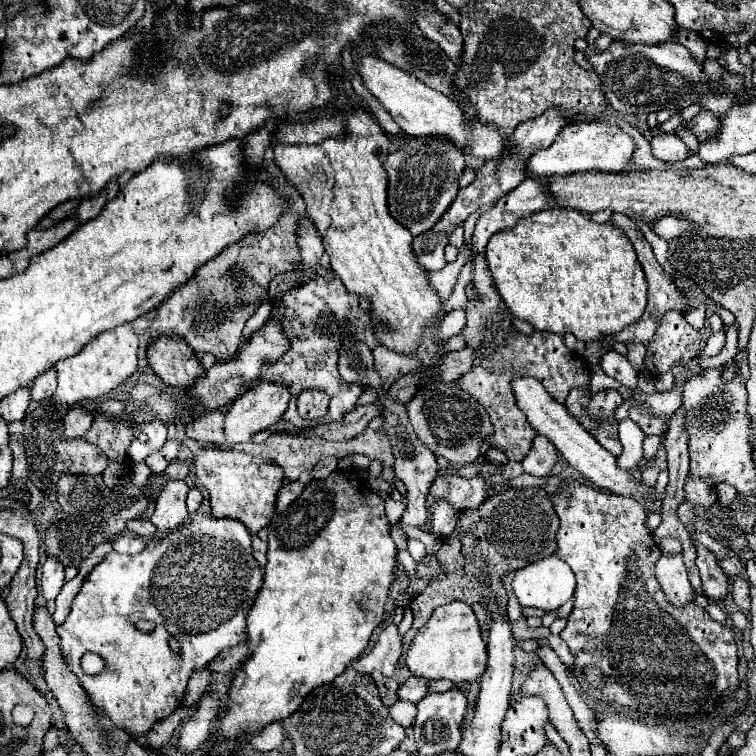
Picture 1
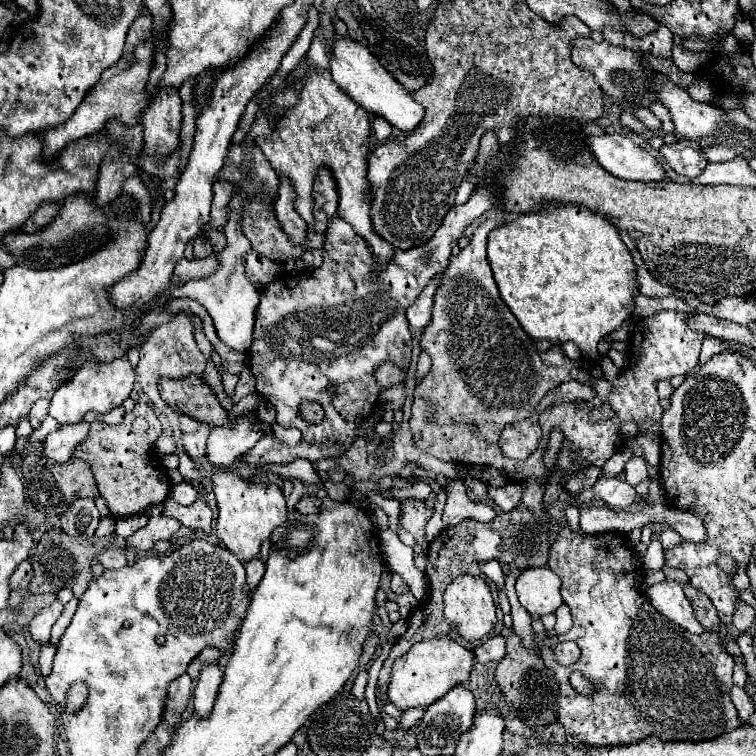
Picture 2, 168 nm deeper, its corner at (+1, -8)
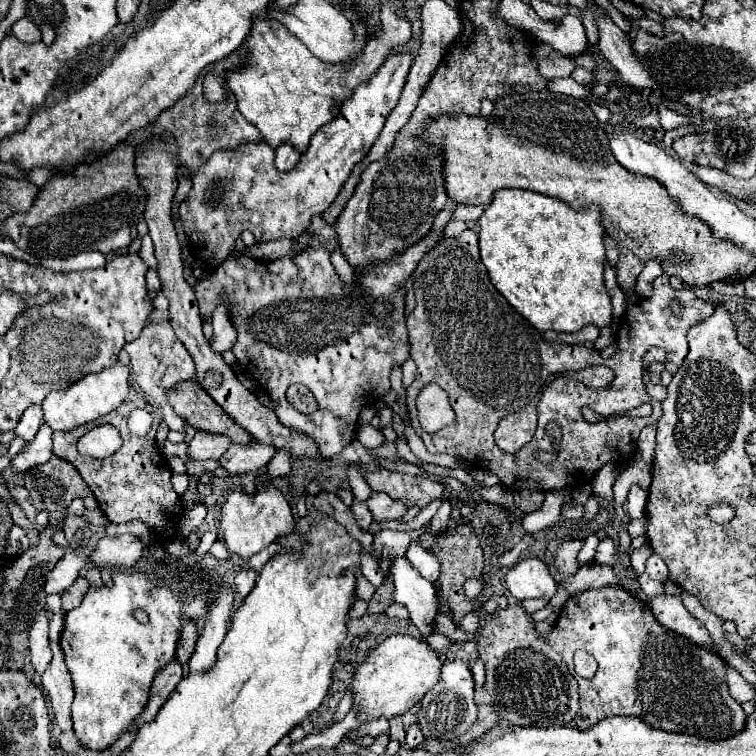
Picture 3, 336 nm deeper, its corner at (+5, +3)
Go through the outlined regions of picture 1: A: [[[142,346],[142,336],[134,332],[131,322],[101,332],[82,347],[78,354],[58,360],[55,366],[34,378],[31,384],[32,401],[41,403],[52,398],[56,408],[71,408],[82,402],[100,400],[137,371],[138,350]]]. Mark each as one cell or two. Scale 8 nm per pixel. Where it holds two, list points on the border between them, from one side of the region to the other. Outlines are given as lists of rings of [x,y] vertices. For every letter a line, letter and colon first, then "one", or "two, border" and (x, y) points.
A: two, border (55, 366), (56, 387), (52, 397)

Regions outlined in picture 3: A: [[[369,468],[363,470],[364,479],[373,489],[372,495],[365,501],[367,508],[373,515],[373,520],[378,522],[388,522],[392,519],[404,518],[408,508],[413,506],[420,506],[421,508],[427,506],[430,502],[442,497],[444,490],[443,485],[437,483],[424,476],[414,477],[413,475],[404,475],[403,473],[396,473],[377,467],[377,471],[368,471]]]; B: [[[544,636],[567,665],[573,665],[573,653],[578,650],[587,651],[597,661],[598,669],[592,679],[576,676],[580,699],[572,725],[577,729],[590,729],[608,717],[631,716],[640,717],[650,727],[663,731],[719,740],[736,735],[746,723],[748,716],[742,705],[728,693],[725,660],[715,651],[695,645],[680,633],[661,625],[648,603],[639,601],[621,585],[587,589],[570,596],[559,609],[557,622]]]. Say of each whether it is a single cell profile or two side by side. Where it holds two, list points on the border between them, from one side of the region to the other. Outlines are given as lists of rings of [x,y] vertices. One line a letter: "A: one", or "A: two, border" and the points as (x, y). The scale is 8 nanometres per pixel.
A: two, border (373, 492), (377, 490), (386, 492), (390, 496), (400, 498), (408, 507)
B: one

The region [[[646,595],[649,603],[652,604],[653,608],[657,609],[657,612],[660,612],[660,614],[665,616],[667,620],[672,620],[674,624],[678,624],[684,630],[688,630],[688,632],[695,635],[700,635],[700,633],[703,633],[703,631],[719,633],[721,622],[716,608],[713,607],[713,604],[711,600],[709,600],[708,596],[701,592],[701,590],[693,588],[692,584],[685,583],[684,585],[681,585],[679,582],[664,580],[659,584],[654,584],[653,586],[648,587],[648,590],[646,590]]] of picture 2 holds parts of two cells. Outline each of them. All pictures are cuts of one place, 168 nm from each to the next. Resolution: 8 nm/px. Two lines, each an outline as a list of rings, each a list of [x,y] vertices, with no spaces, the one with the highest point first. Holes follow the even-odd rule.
[[[661,581],[648,587],[646,595],[649,603],[657,609],[667,620],[672,620],[684,630],[688,630],[695,635],[703,633],[701,623],[695,618],[691,603],[687,600],[683,591],[684,585],[679,582]]]
[[[688,583],[684,584],[683,591],[704,631],[719,633],[721,624],[719,615],[708,596]]]

